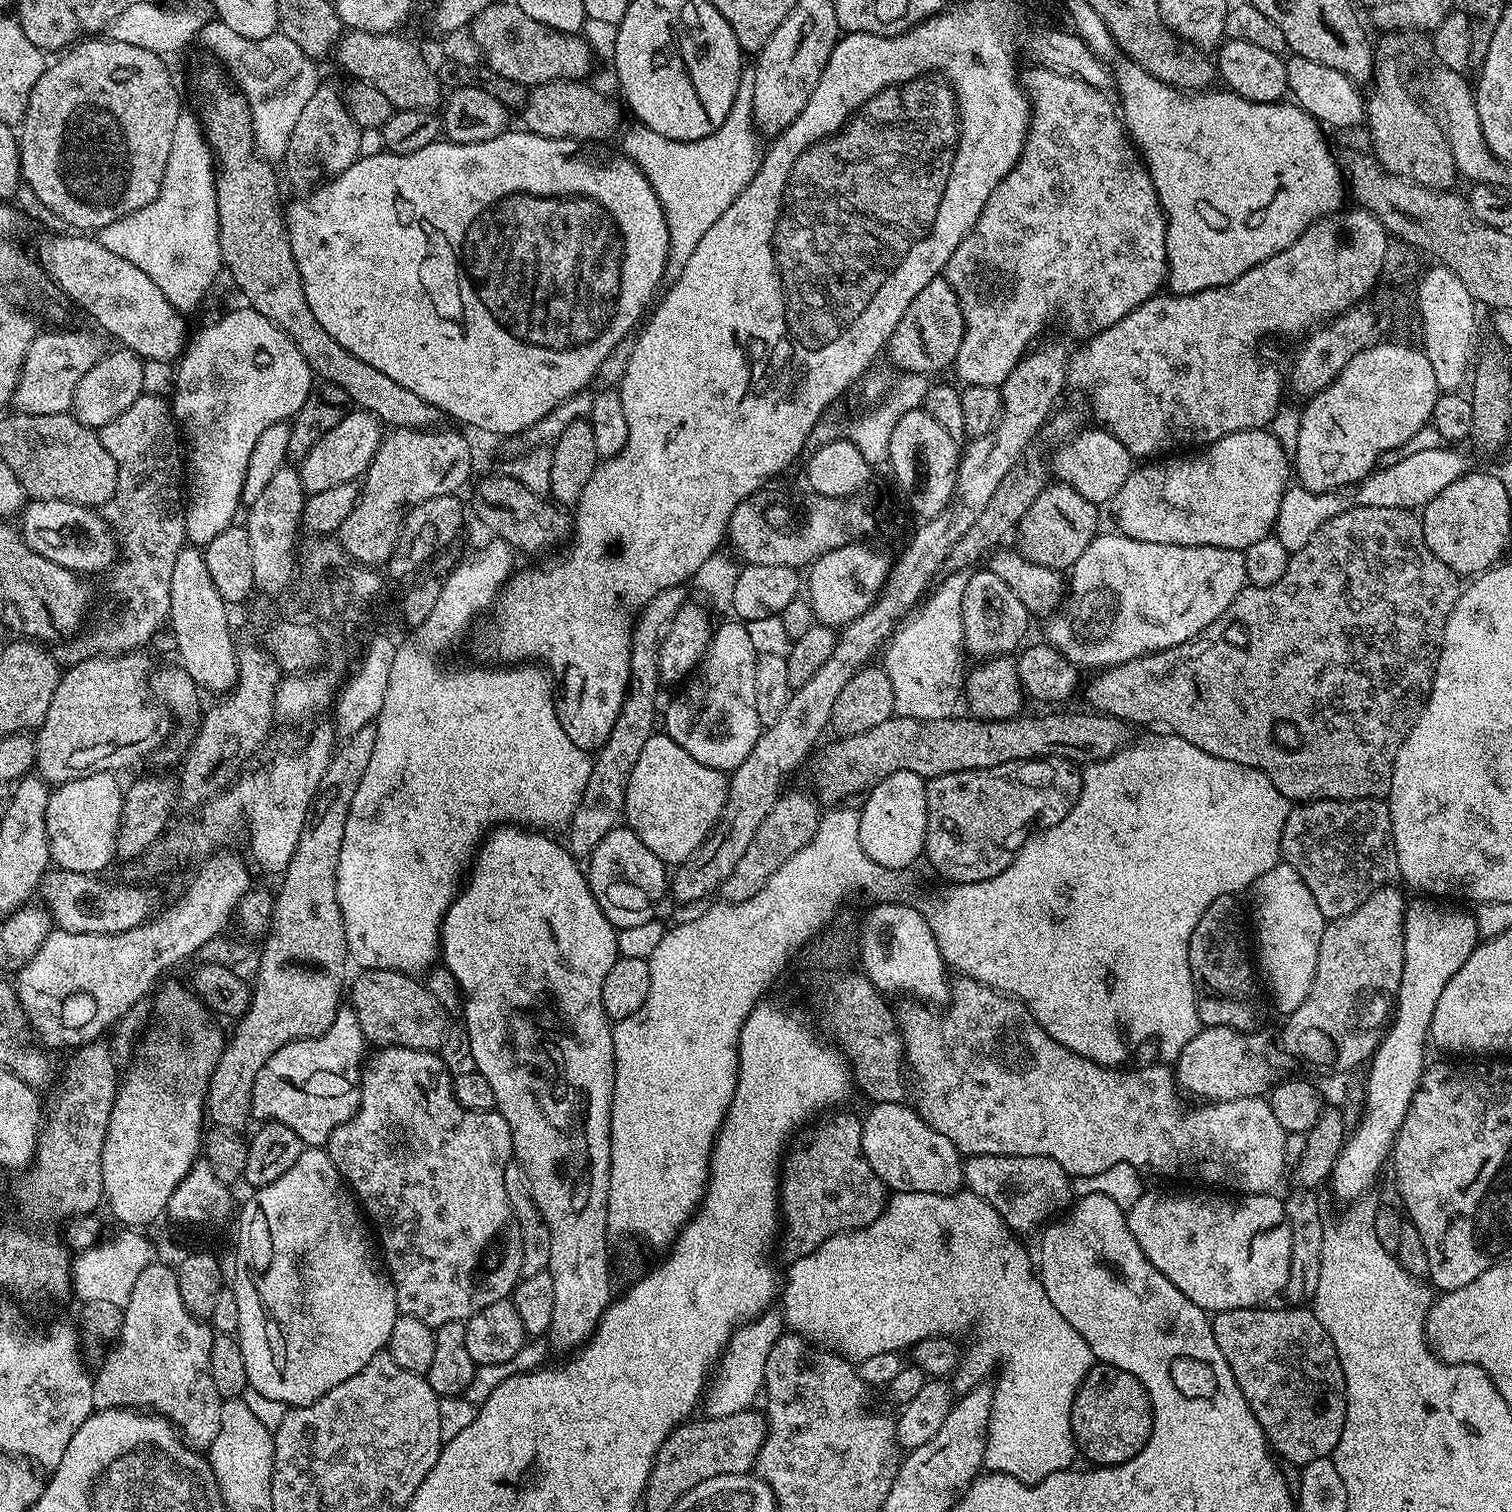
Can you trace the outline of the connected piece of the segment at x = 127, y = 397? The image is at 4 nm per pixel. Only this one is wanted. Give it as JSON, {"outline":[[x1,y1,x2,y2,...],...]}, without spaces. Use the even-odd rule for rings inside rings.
{"outline":[[123,346,117,349,117,352,105,353,104,357,82,376,78,389,74,392,72,414,88,428,100,429,143,395,145,380,143,357]]}

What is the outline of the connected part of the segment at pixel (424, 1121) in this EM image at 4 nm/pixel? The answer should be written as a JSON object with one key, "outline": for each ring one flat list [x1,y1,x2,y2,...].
{"outline":[[397,1044,380,1046,375,1051,373,1056,371,1053,367,1057,360,1074,360,1105,356,1108,352,1119,338,1126,330,1134,326,1145,328,1157,340,1171,345,1185,351,1189,355,1199,362,1205,363,1215,374,1225,375,1235,376,1232,380,1235,378,1248,396,1291,397,1309,405,1316,418,1318,418,1322,426,1322,433,1330,441,1328,446,1322,455,1320,466,1322,486,1306,499,1300,508,1300,522,1279,522,1254,524,1253,522,1234,506,1194,506,1166,514,1156,510,1126,506,1118,502,1118,502,1114,495,1110,480,1111,461,1108,452,1092,454,1076,448,1071,442,1056,435,1051,423,1052,413,1048,403,1048]]}

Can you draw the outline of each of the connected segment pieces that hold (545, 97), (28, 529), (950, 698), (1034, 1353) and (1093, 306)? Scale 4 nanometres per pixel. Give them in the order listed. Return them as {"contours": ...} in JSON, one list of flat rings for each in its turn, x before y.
{"contours":[[[551,80,548,84,538,84,529,91,522,109,523,127,542,138,555,140,608,140,622,128,621,105,616,105,612,99,611,95,592,87,591,83,579,80]],[[32,498,25,503,19,513,19,520,18,531,23,536,26,546,30,546,30,550,42,554,42,558,50,558,50,562,58,562,58,566,62,566,66,570,77,574,104,571,107,573,117,563,118,541,112,535,112,529,109,528,103,515,95,507,87,504,75,504,72,500,37,500]],[[949,572,943,578,945,580,941,579,927,593,923,603,891,633,883,649,882,667,893,686,893,710,897,716,946,720,957,711,956,703,961,703,960,652,962,656,964,648,962,594,966,590,969,573]],[[961,1190,951,1196,934,1194,933,1192,897,1192,887,1197,882,1214,870,1222,870,1226,865,1228,853,1228,850,1232,840,1232,837,1236,826,1238,822,1246,810,1250,802,1258,791,1261,788,1267,788,1281,782,1284,782,1311,784,1313,784,1323,795,1335,805,1337,823,1347,831,1348,833,1352,840,1353,848,1360,859,1362,866,1358,871,1358,873,1354,883,1352,899,1352,911,1349,913,1344,922,1342,931,1336,946,1336,949,1338,961,1338,967,1332,976,1331,980,1337,969,1346,961,1355,959,1364,956,1365,954,1373,955,1387,960,1390,975,1388,977,1384,985,1379,987,1372,992,1372,1000,1364,1000,1377,992,1388,992,1409,988,1419,988,1435,984,1442,984,1468,988,1472,1005,1472,1014,1478,1018,1478,1023,1484,1040,1484,1047,1476,1055,1472,1063,1472,1073,1467,1072,1459,1077,1459,1078,1449,1076,1440,1072,1436,1072,1423,1070,1422,1070,1410,1076,1397,1076,1391,1086,1378,1086,1374,1092,1368,1094,1357,1090,1346,1054,1310,1050,1298,1046,1298,1046,1290,1042,1286,1037,1269,1034,1267,1034,1260,1028,1257,1028,1252,1016,1240,1007,1224,981,1196,976,1196,973,1192]],[[1035,66,1029,67,1029,69,1029,72,1025,76,1023,73,1022,76,1022,87,1024,93,1028,95,1030,115,1028,117,1028,137,1024,139,1024,149,1020,160,990,194,978,222,964,235,962,242,958,242,958,248,954,250,954,254,950,254,942,273,943,279,948,281,948,285,958,298,964,319,962,346,958,346,954,372,964,379,965,385,999,388,1010,374,1010,370,1014,370,1016,363,1023,358,1024,353,1033,347,1034,341,1037,339,1035,336,1059,312,1074,335,1084,336,1080,338,1091,338,1097,332,1114,326,1114,322,1126,318,1126,314,1130,314,1135,308,1152,299,1165,287,1168,278,1168,255,1166,254,1168,225,1164,219,1164,211,1147,168,1137,160,1131,148,1126,129,1118,115,1117,105,1113,101,1111,104,1104,97,1105,93,1101,89,1090,86,1078,78,1050,74,1050,70]]]}

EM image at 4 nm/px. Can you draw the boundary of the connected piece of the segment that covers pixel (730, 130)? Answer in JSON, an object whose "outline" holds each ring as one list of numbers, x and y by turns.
{"outline":[[741,75,738,94,734,98,734,106,730,106,730,114,726,114,726,122,722,122,714,134,688,144,654,134,654,130,643,126,623,129,623,155,640,167,664,211,670,234,666,269,669,277,679,276,686,262,690,262,690,254,694,254,698,242,702,242,706,230,710,230,710,226,714,226,714,222,718,222,718,218,730,210,734,198,738,198,742,190,750,186,760,169,762,147,758,129,752,121,753,94,751,75]]}

